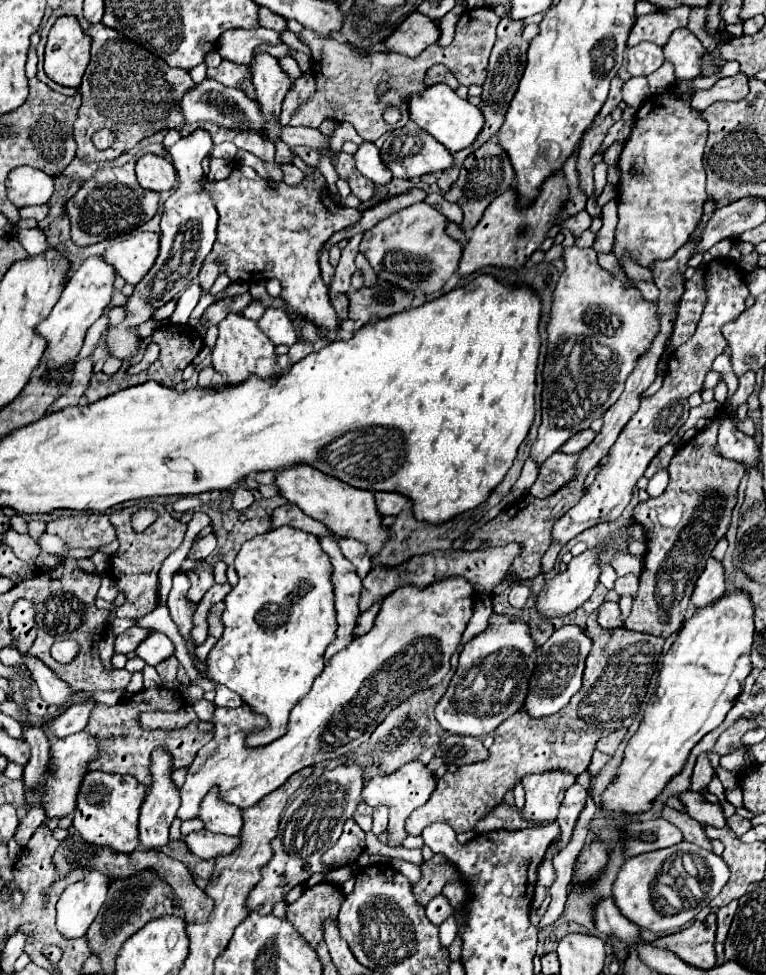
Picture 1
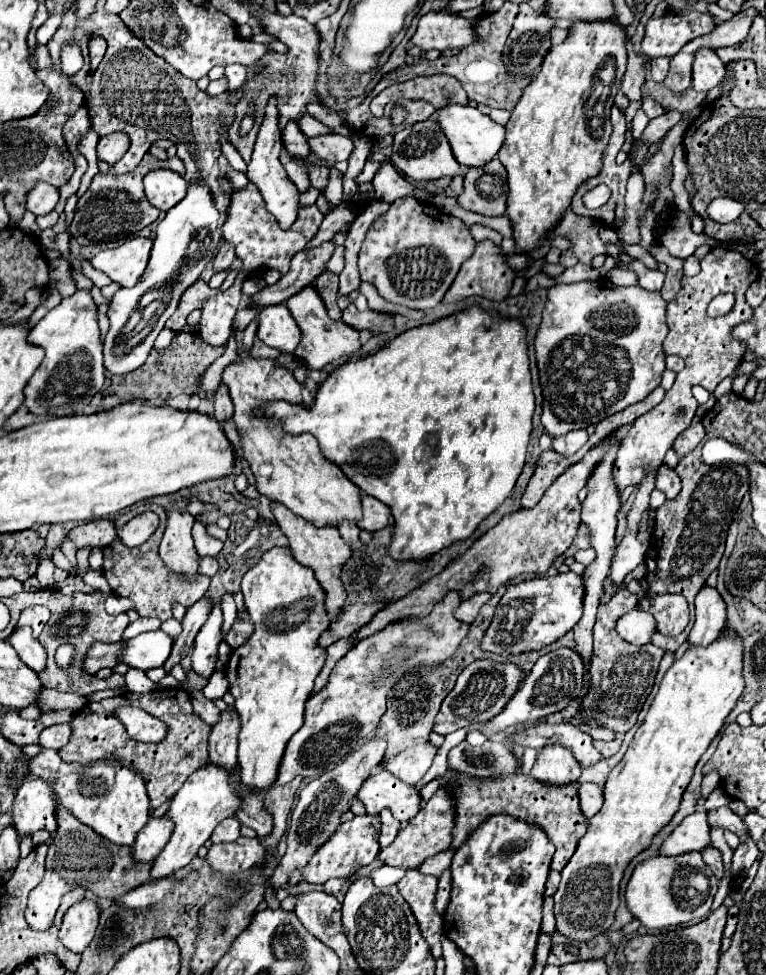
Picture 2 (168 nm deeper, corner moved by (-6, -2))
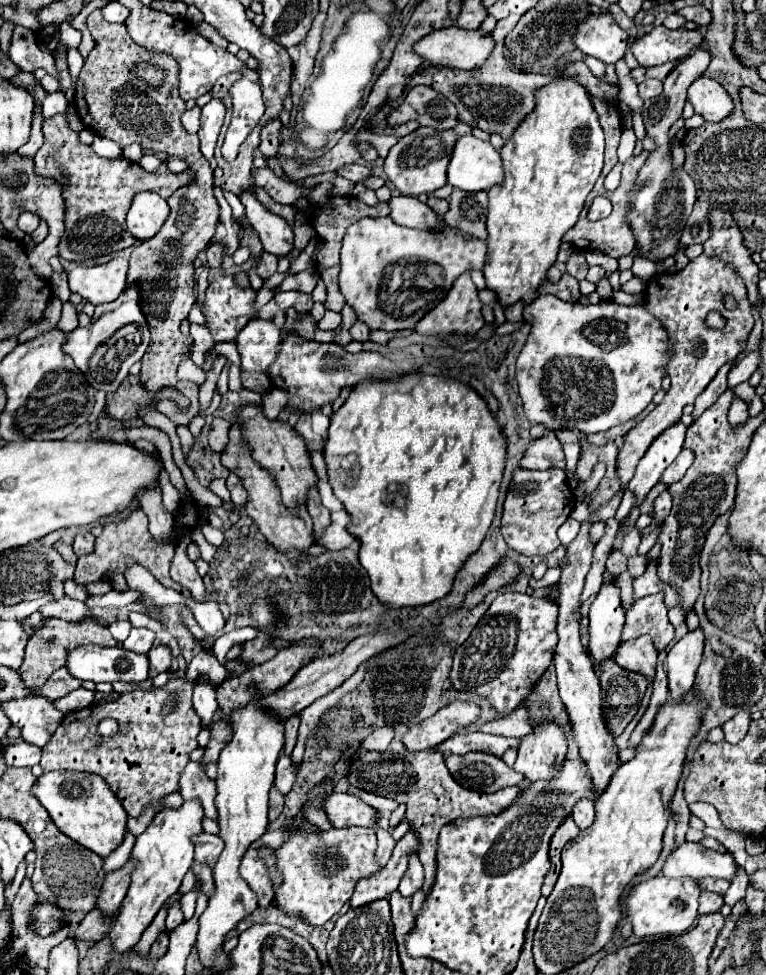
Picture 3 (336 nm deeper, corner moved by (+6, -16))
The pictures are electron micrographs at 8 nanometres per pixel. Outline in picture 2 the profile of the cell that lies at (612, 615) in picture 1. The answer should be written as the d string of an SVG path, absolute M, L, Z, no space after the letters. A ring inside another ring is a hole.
M633 608L617 620L615 628L623 640L635 646L643 646L651 640L651 634L655 632L655 618L641 608Z

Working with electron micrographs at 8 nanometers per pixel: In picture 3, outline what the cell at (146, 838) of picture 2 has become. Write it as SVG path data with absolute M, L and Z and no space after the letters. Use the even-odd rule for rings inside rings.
M127 862L123 868L107 874L97 896L97 910L101 910L103 916L113 916L119 910L119 904L123 902L123 896L129 888L129 876L133 872L133 866L135 864Z

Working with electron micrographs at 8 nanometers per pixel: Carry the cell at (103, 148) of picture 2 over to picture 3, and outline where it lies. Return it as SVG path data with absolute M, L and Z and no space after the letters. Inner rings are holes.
M55 114L43 122L45 144L35 154L35 174L45 178L55 178L63 186L65 198L65 234L59 244L59 256L65 260L89 260L105 254L119 252L137 244L135 238L127 232L125 216L133 202L133 196L139 192L157 192L161 198L169 198L177 188L195 182L195 174L191 170L173 174L167 168L167 162L155 170L145 172L139 164L129 162L127 158L107 160L93 152L91 146L79 142L79 134L73 132L67 124L65 114ZM69 174L67 184L63 178Z

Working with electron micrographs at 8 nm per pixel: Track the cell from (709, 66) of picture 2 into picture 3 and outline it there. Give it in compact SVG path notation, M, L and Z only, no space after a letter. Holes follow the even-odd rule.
M697 78L689 86L689 102L695 108L695 114L703 116L707 122L725 120L733 112L731 96L711 78Z

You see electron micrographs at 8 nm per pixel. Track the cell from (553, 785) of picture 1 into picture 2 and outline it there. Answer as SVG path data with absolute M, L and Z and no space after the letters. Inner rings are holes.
M545 746L537 754L531 776L537 782L547 782L547 786L567 786L577 782L581 776L581 766L573 758L571 750L563 746Z

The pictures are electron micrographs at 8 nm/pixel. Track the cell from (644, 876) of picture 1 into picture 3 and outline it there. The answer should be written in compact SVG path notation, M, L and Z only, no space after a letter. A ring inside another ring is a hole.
M657 876L647 882L637 884L627 898L627 916L633 920L633 932L637 936L653 934L683 934L691 928L697 918L697 900L699 886L691 878L665 878Z

